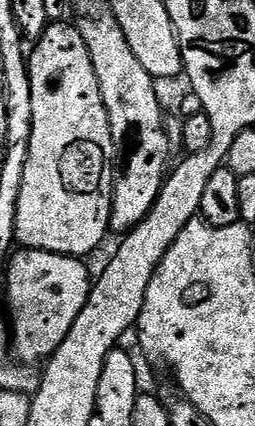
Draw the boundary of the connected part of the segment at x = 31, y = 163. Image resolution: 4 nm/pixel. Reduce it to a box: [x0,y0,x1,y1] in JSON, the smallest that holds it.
[16,22,115,258]

